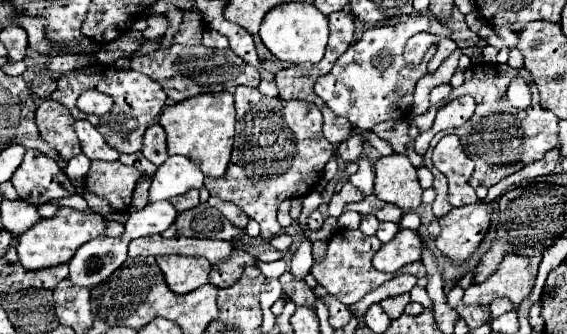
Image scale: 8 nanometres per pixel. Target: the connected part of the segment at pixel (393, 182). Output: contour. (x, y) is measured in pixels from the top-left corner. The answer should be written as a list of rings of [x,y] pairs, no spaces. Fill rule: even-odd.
[[[402,154],[382,156],[374,162],[374,194],[404,212],[416,212],[422,204],[422,186],[416,168]]]

